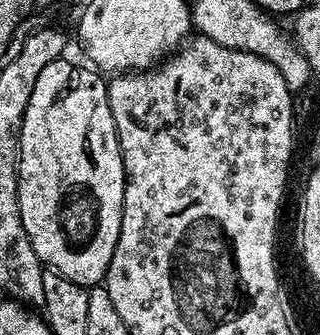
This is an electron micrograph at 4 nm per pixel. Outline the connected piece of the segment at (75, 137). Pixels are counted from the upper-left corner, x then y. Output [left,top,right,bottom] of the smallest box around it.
[18,60,126,287]

